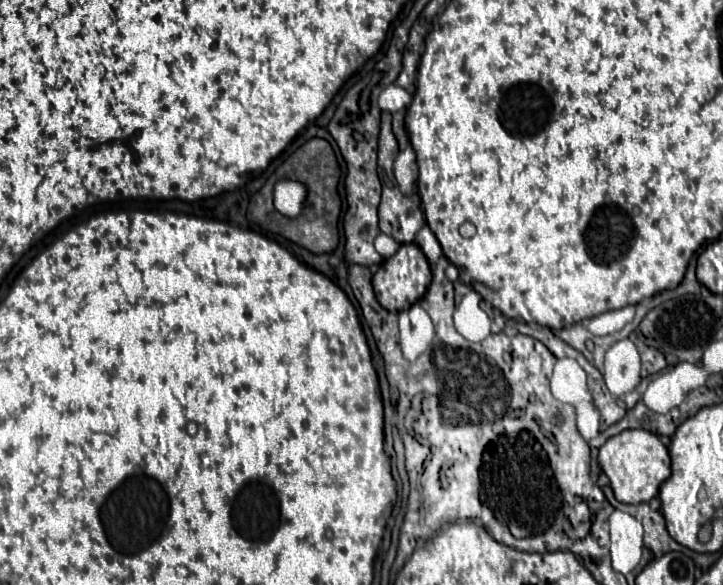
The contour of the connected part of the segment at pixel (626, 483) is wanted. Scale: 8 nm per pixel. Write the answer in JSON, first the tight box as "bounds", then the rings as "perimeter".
{"bounds":[598,429,670,503],"perimeter":[[[626,429],[610,437],[598,455],[602,473],[610,479],[610,487],[620,503],[648,503],[658,495],[660,485],[670,477],[670,457],[668,449],[662,445],[660,437],[644,429]]]}

